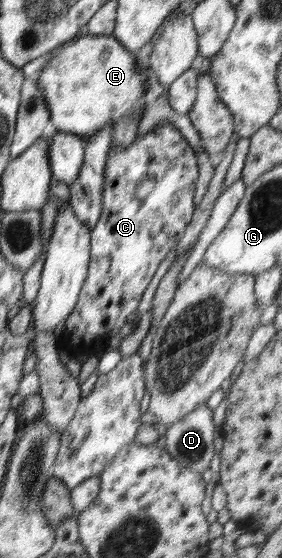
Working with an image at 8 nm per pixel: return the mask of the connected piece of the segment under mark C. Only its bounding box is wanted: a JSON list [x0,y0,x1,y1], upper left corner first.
[62,121,198,358]

